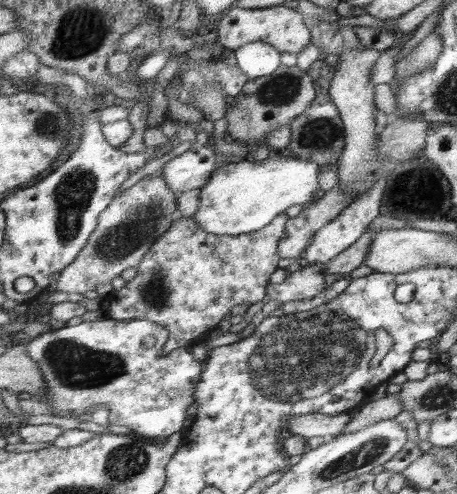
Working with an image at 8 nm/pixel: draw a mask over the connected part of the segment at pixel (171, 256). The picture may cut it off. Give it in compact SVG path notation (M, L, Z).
M291 212L281 213L265 229L240 236L215 235L201 229L197 219L193 219L192 216L181 217L153 244L153 248L138 267L136 276L117 292L112 291L101 299L101 311L109 319L119 321L145 319L166 326L169 336L161 350L163 357L177 349L203 343L235 306L249 306L266 301L270 286L269 278L279 269L280 242L287 233L286 226L291 215Z

